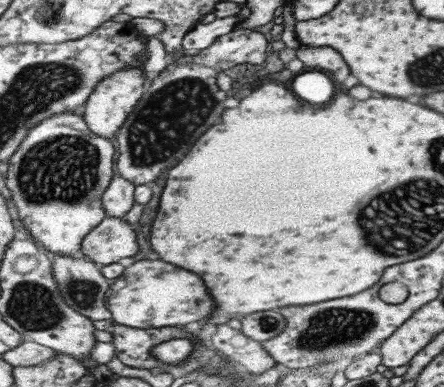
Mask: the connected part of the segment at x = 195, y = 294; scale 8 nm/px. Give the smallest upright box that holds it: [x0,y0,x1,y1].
[107,259,214,329]

